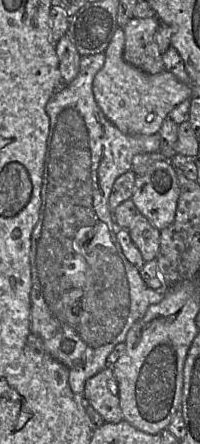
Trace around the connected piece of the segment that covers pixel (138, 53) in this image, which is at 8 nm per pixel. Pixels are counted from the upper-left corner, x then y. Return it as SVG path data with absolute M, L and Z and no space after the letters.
M157 16L133 18L123 28L125 61L147 74L157 74L165 70L162 53L155 40L160 23Z

